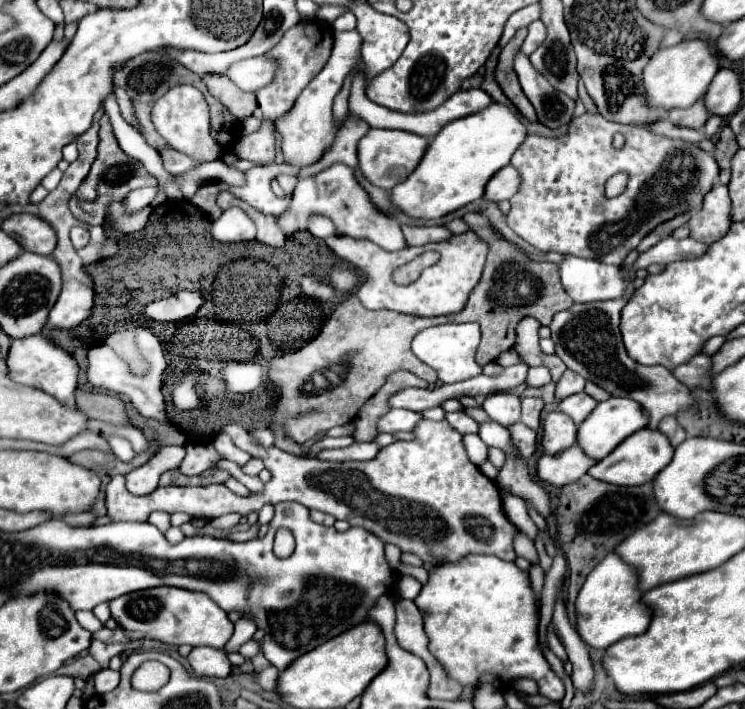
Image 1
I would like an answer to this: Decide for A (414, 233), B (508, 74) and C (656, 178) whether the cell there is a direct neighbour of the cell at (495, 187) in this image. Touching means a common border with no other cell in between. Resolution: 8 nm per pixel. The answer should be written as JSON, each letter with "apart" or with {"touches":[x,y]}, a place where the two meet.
{"A":"apart","B":"apart","C":{"touches":[518,176]}}

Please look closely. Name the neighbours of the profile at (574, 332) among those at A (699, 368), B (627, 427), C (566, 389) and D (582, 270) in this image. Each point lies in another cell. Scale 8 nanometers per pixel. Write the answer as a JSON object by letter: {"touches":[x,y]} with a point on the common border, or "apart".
{"A":{"touches":[680,380]},"B":{"touches":[637,403]},"C":{"touches":[577,373]},"D":{"touches":[598,300]}}

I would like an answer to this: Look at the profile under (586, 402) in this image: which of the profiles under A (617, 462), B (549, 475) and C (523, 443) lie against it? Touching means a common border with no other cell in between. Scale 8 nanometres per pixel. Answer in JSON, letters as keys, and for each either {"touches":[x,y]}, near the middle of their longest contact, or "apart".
{"A":"apart","B":"apart","C":"apart"}

